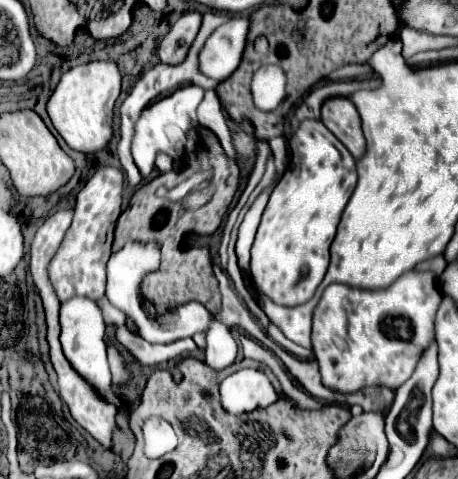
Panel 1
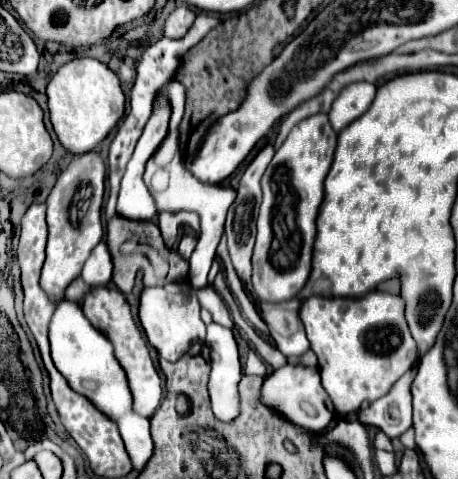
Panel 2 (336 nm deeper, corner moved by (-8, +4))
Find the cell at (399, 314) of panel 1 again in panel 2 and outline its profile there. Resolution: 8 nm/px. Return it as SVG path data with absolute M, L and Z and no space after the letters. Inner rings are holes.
M372 290L362 298L312 296L302 302L300 318L322 374L322 386L336 412L346 416L362 402L374 402L388 394L394 382L418 362L418 348L404 316L404 298Z

